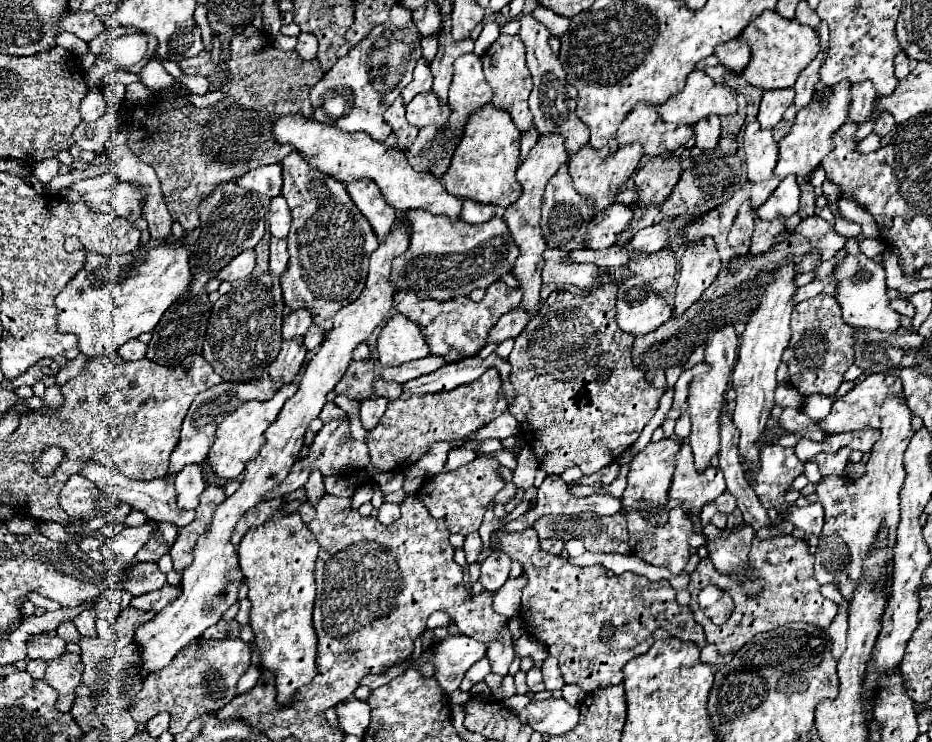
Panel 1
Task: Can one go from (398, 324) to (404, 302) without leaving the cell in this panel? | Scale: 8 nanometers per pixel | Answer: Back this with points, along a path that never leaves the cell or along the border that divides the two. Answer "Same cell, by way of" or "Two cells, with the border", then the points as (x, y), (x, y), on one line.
Two cells, with the border (398, 312), (417, 325), (423, 339), (431, 348), (431, 355)

